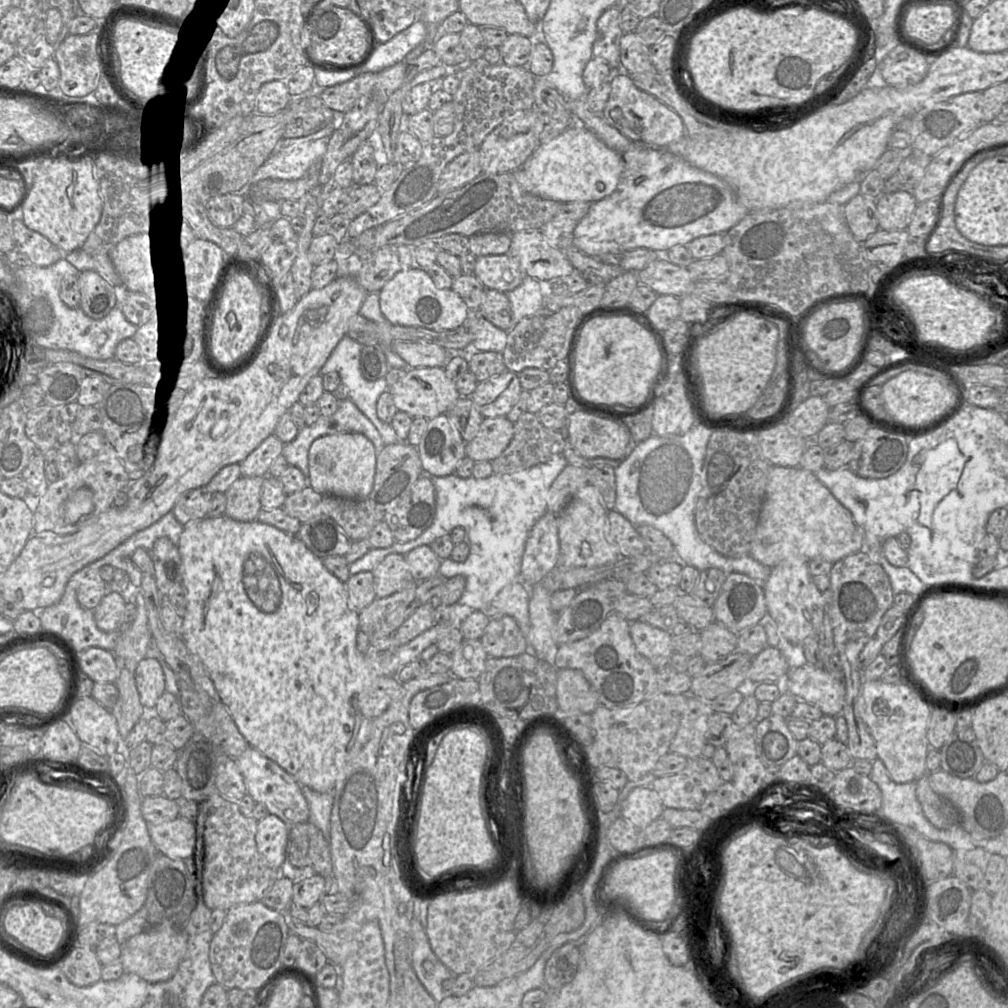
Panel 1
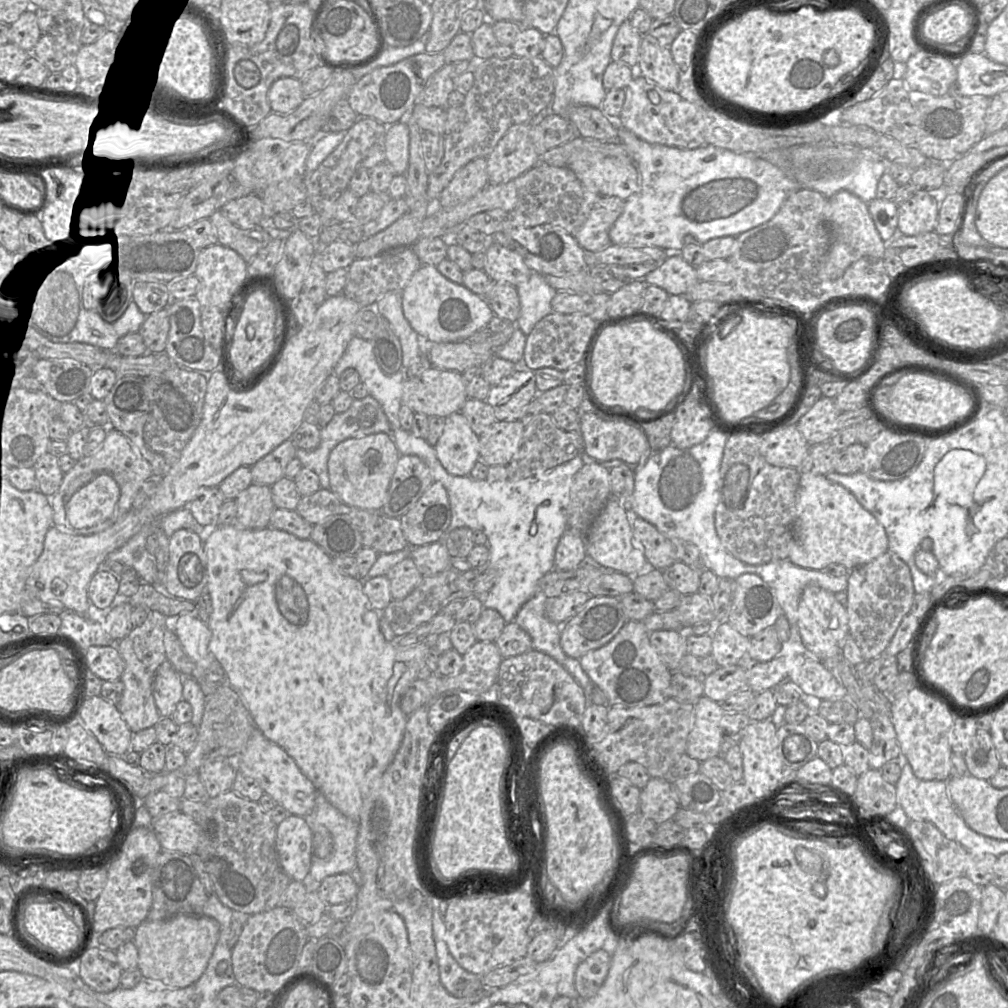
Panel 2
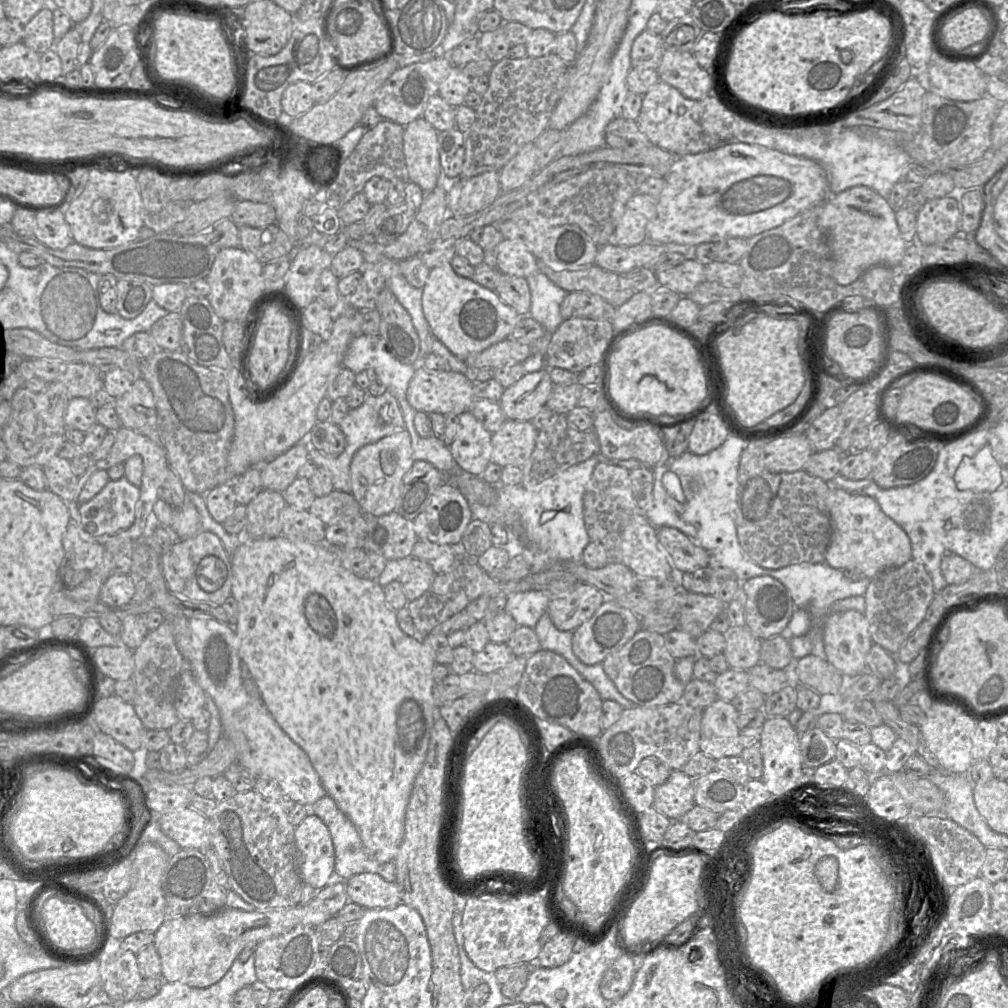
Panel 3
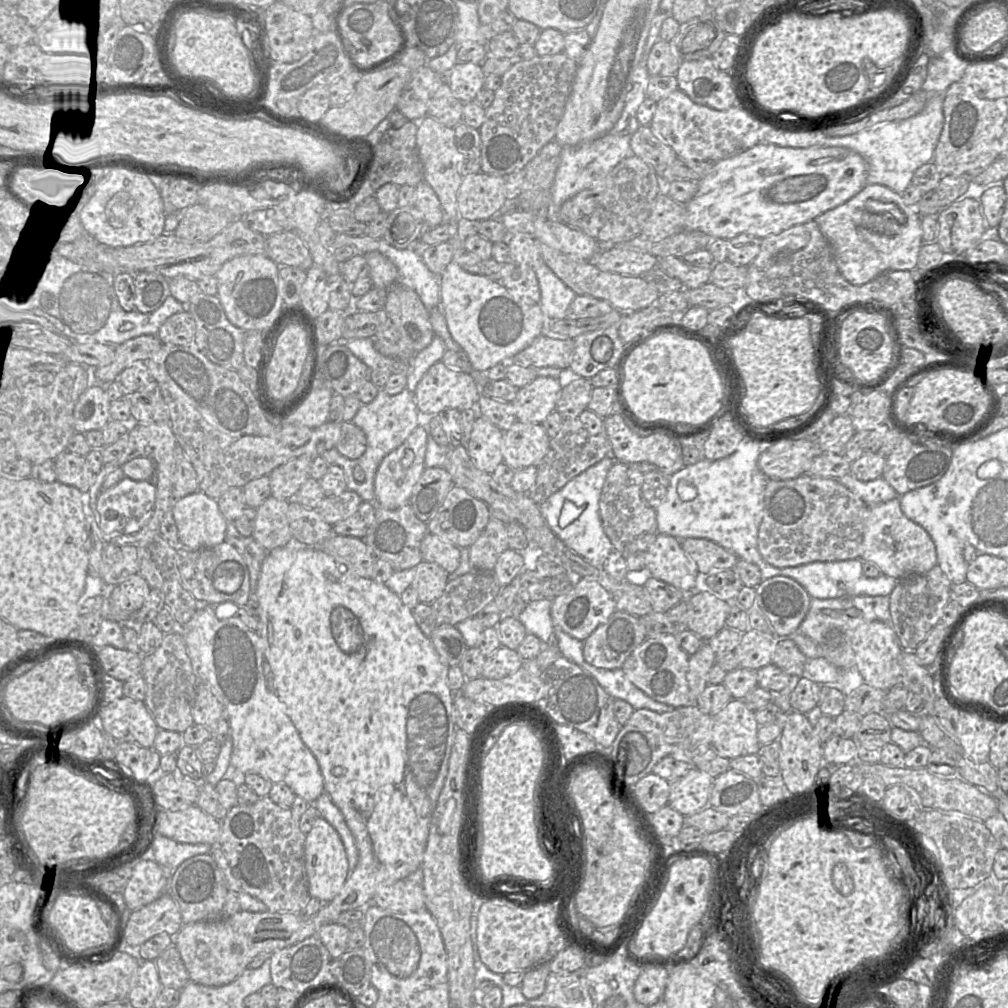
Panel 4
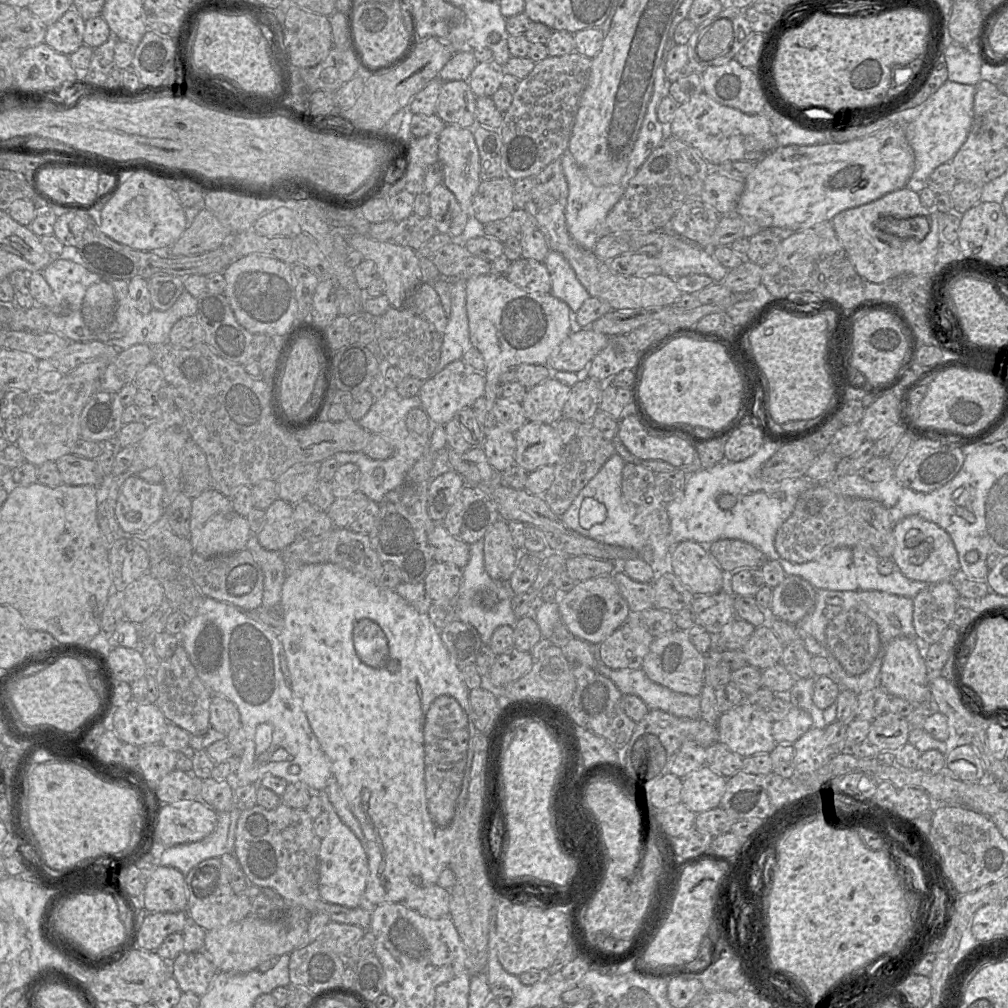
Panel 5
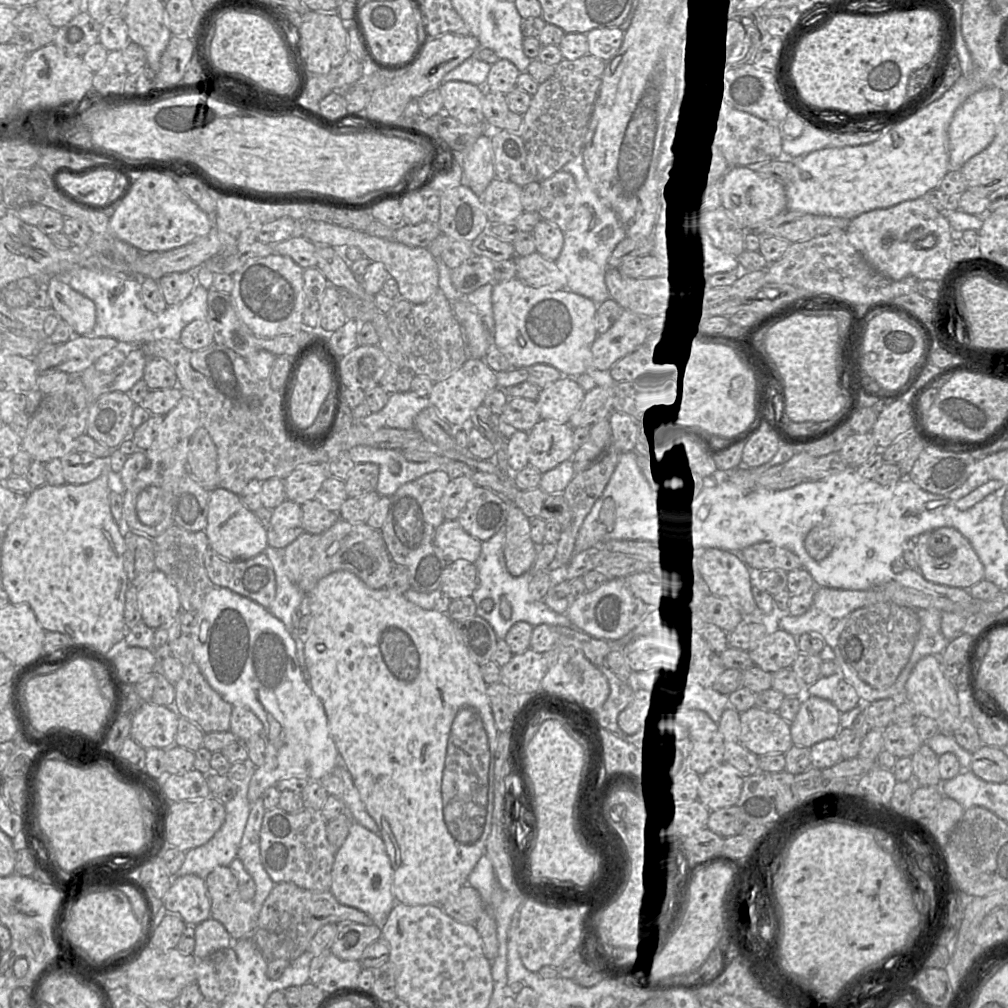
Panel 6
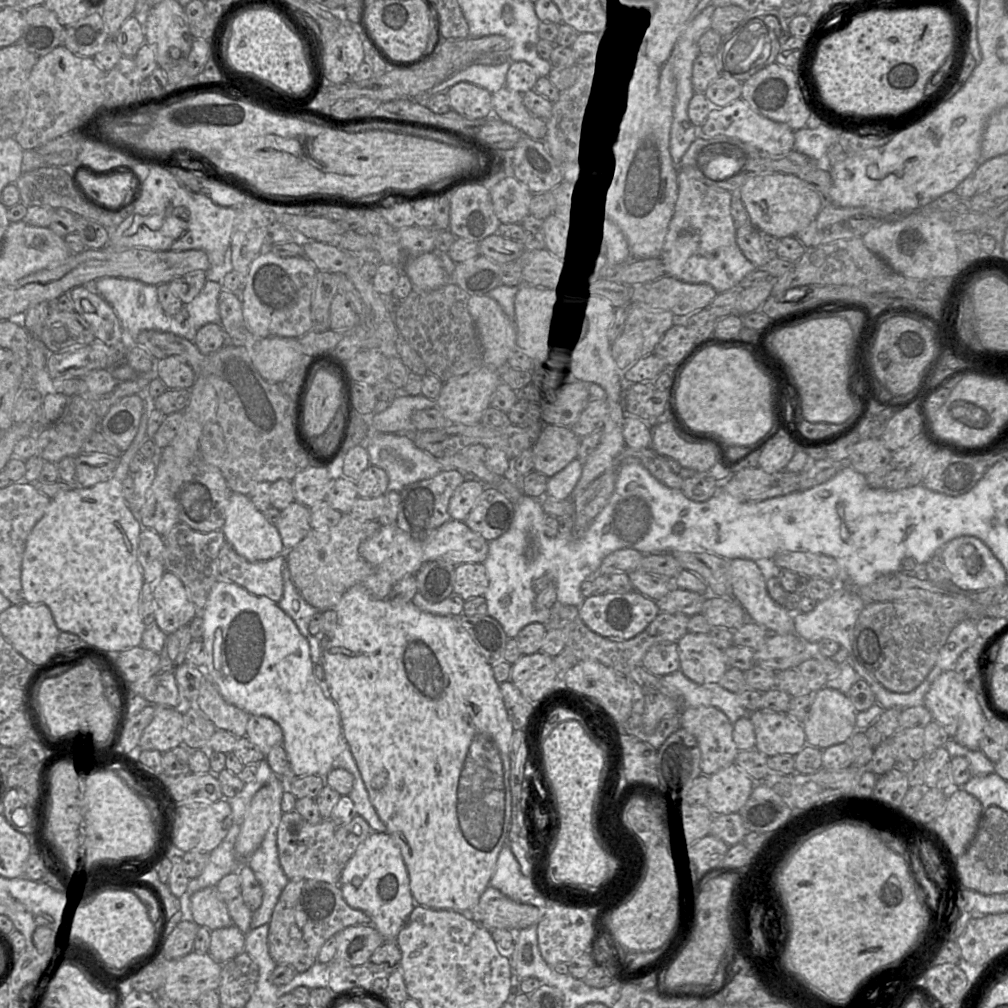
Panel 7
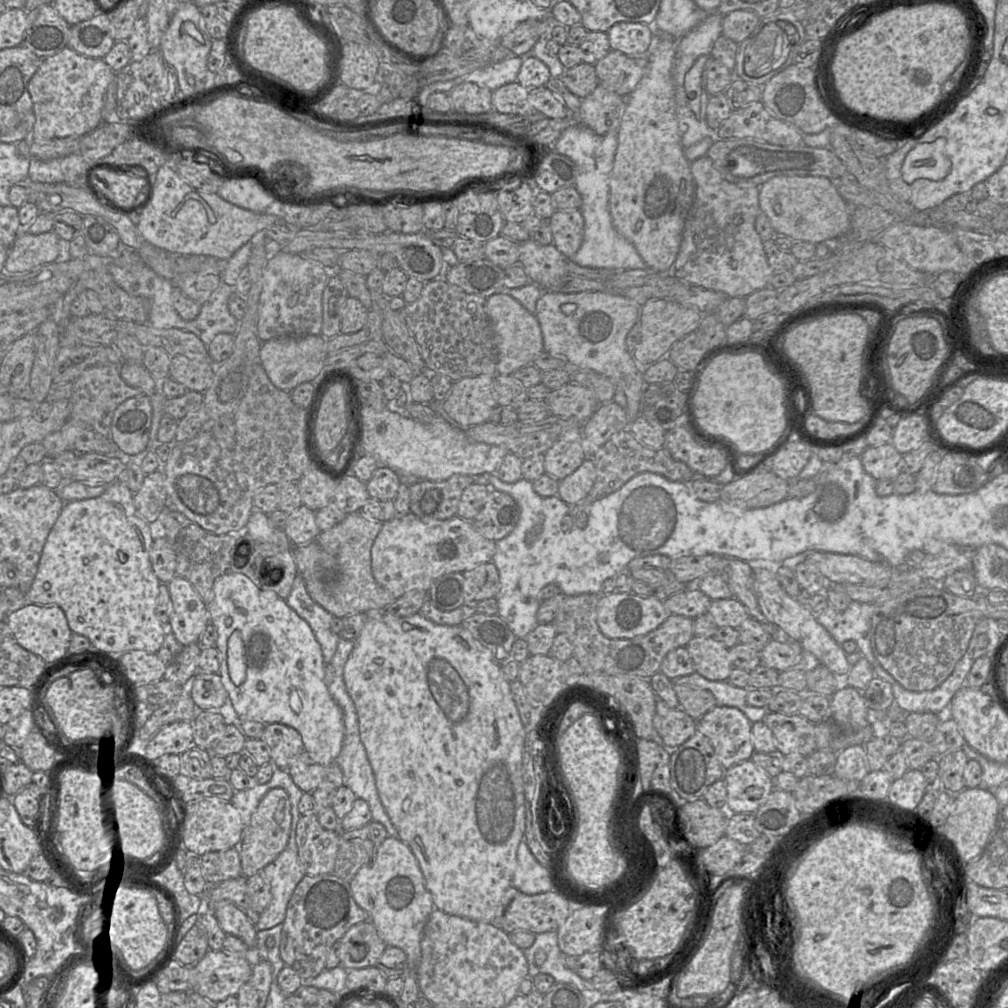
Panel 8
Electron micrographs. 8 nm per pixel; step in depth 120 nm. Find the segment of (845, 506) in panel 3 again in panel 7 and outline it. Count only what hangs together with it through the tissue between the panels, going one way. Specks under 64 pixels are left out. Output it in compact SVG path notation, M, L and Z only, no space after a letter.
M960 536L946 543L938 555L950 573L952 584L963 590L980 591L989 587L1005 587L1006 571L989 547L973 536Z

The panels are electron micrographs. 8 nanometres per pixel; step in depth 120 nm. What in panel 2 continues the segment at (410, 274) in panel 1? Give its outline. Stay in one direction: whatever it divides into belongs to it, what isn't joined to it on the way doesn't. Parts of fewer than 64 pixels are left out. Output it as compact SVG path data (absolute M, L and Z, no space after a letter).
M422 265L401 290L402 310L424 345L460 342L485 327L494 317L488 303L463 284L443 276L436 266Z

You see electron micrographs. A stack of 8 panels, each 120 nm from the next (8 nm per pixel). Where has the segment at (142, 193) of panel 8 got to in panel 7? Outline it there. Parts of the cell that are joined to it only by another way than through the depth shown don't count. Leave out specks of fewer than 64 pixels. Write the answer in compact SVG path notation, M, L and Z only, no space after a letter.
M80 172L78 179L91 197L110 206L124 203L136 184L136 181L126 174L101 178L91 172Z

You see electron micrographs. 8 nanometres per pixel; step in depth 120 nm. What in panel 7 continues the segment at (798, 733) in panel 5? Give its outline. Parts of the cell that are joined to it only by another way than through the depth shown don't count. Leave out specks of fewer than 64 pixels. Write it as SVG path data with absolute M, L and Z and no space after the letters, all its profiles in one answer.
M823 687L813 694L813 704L802 723L807 745L824 750L830 746L847 742L856 731L857 710L845 693Z

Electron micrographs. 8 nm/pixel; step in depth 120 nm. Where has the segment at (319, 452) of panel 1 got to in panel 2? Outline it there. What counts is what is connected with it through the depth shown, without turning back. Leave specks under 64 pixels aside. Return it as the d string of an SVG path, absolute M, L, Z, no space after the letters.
M386 433L346 439L329 454L329 489L352 507L380 512L400 456L393 438Z

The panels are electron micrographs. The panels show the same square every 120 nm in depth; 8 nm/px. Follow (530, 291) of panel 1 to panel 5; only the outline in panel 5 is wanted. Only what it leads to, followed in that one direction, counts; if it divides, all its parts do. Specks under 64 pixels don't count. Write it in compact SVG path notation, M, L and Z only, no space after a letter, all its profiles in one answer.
M550 250L543 263L551 278L550 294L564 301L576 313L590 295L569 262L560 253Z

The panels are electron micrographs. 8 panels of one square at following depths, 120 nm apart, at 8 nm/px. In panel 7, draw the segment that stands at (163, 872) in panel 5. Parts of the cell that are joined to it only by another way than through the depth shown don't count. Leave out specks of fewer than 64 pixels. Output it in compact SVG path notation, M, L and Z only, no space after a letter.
M207 887L190 897L192 920L199 927L216 930L232 926L227 906L215 887Z

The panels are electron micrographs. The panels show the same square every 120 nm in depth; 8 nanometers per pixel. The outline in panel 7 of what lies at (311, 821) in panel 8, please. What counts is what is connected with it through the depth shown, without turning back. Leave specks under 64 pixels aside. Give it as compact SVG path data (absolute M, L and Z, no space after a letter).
M283 813L277 827L277 850L280 866L291 880L314 880L338 884L341 867L335 861L335 829L328 819L311 824L299 813Z

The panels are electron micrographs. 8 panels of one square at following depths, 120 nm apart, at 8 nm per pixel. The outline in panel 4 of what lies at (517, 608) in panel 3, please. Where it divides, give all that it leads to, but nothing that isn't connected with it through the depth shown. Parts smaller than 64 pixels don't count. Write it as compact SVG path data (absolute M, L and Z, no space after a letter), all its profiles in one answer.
M551 600L529 602L518 616L526 631L535 635L544 646L555 642L555 627L550 613Z

